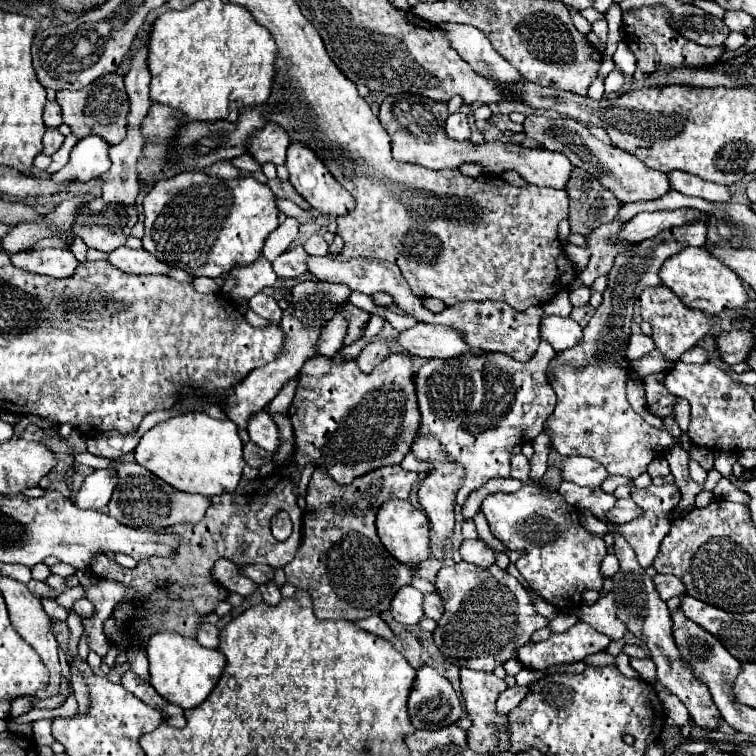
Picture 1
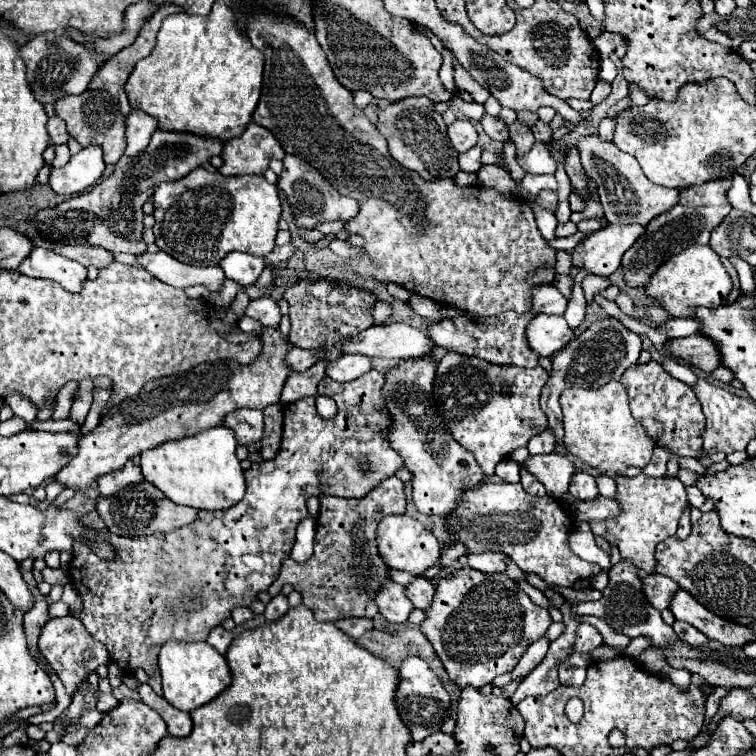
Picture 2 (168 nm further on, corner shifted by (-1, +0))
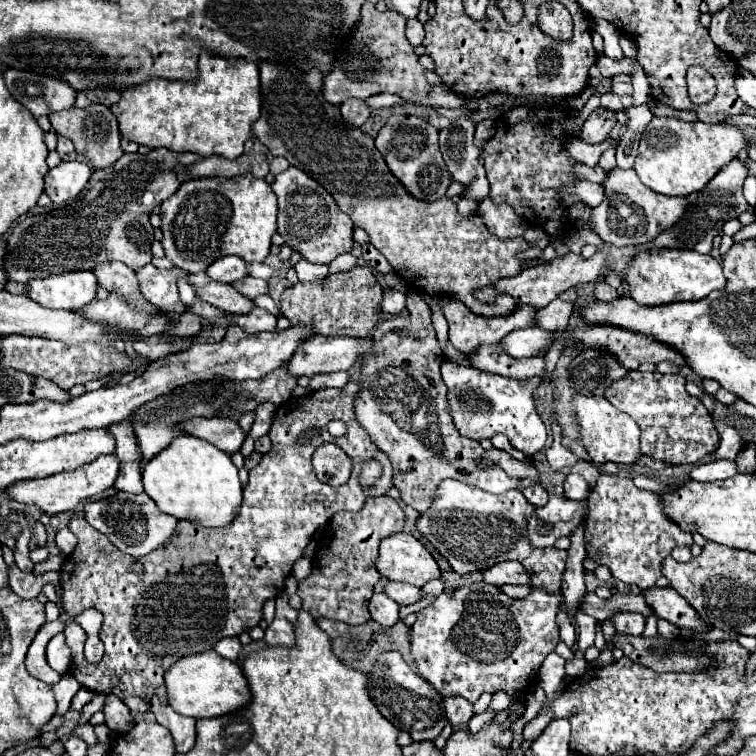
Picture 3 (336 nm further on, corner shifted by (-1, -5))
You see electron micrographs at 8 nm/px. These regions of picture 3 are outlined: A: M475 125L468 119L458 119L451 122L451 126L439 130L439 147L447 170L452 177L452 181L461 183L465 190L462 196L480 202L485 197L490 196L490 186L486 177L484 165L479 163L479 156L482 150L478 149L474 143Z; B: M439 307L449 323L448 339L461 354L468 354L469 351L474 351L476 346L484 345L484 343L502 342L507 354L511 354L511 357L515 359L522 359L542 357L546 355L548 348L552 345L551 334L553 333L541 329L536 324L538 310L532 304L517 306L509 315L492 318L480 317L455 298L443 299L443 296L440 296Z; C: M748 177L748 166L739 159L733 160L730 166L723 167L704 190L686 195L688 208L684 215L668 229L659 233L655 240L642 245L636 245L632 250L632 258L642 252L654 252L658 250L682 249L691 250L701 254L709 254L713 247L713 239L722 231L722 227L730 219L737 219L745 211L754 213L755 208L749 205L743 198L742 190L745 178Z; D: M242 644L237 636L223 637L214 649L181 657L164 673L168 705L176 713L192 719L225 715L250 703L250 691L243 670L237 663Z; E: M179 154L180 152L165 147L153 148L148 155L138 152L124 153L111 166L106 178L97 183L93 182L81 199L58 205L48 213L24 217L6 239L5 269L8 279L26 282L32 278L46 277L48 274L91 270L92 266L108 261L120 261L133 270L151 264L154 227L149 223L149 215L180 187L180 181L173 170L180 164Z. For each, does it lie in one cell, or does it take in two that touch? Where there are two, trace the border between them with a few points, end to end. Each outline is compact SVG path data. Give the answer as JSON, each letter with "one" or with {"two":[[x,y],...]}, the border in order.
{"A":"one","B":{"two":[[535,324],[511,330],[501,341]]},"C":"one","D":{"two":[[213,649],[221,656],[236,662]]},"E":"one"}

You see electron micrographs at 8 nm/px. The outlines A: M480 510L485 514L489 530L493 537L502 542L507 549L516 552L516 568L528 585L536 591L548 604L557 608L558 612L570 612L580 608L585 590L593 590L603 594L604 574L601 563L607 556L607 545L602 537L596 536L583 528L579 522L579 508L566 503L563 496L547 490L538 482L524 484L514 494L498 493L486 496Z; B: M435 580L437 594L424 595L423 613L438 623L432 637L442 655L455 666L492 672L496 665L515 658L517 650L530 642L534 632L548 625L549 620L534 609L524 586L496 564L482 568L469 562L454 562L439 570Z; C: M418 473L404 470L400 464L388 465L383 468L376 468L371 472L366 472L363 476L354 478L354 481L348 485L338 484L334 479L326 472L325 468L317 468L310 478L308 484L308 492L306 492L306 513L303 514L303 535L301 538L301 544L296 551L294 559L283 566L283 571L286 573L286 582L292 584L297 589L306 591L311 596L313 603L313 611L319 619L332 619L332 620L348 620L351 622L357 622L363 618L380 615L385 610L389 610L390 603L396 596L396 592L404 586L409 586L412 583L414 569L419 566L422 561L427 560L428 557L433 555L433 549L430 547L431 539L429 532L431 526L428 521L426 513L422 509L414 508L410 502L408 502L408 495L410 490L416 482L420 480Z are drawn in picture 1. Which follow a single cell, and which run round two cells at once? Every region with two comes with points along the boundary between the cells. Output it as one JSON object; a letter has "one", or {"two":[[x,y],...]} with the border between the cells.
{"A":"one","B":{"two":[[437,594],[440,596],[443,604],[443,612],[437,622]]},"C":{"two":[[406,499],[387,499],[377,509],[374,524],[385,549],[413,569]]}}

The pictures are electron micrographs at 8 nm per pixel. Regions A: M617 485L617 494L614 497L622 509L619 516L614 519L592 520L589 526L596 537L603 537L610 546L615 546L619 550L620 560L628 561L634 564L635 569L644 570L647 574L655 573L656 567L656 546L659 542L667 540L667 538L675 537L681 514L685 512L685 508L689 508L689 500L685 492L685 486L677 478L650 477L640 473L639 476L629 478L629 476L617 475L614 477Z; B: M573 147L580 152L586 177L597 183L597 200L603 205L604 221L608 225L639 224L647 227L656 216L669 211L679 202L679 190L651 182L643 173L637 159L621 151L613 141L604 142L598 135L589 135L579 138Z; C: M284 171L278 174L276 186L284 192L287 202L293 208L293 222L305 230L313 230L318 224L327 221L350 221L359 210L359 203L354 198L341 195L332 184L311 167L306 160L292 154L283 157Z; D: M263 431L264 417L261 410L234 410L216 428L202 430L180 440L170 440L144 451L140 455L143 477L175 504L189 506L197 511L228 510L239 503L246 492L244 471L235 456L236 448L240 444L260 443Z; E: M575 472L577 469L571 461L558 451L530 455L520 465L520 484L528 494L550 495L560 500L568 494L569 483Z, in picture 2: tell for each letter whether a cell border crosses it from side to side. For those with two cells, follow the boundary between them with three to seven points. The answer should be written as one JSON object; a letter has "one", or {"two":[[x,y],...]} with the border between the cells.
{"A":"one","B":"one","C":"one","D":{"two":[[222,426],[227,427],[233,433],[237,445]]},"E":{"two":[[520,469],[526,469],[545,488],[547,494]]}}

